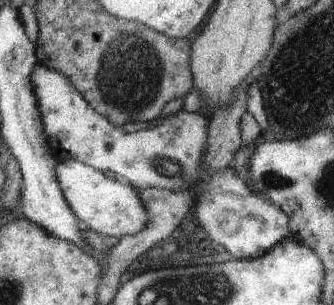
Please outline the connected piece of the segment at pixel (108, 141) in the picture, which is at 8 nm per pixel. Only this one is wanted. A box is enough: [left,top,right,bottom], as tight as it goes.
[31,63,291,260]

